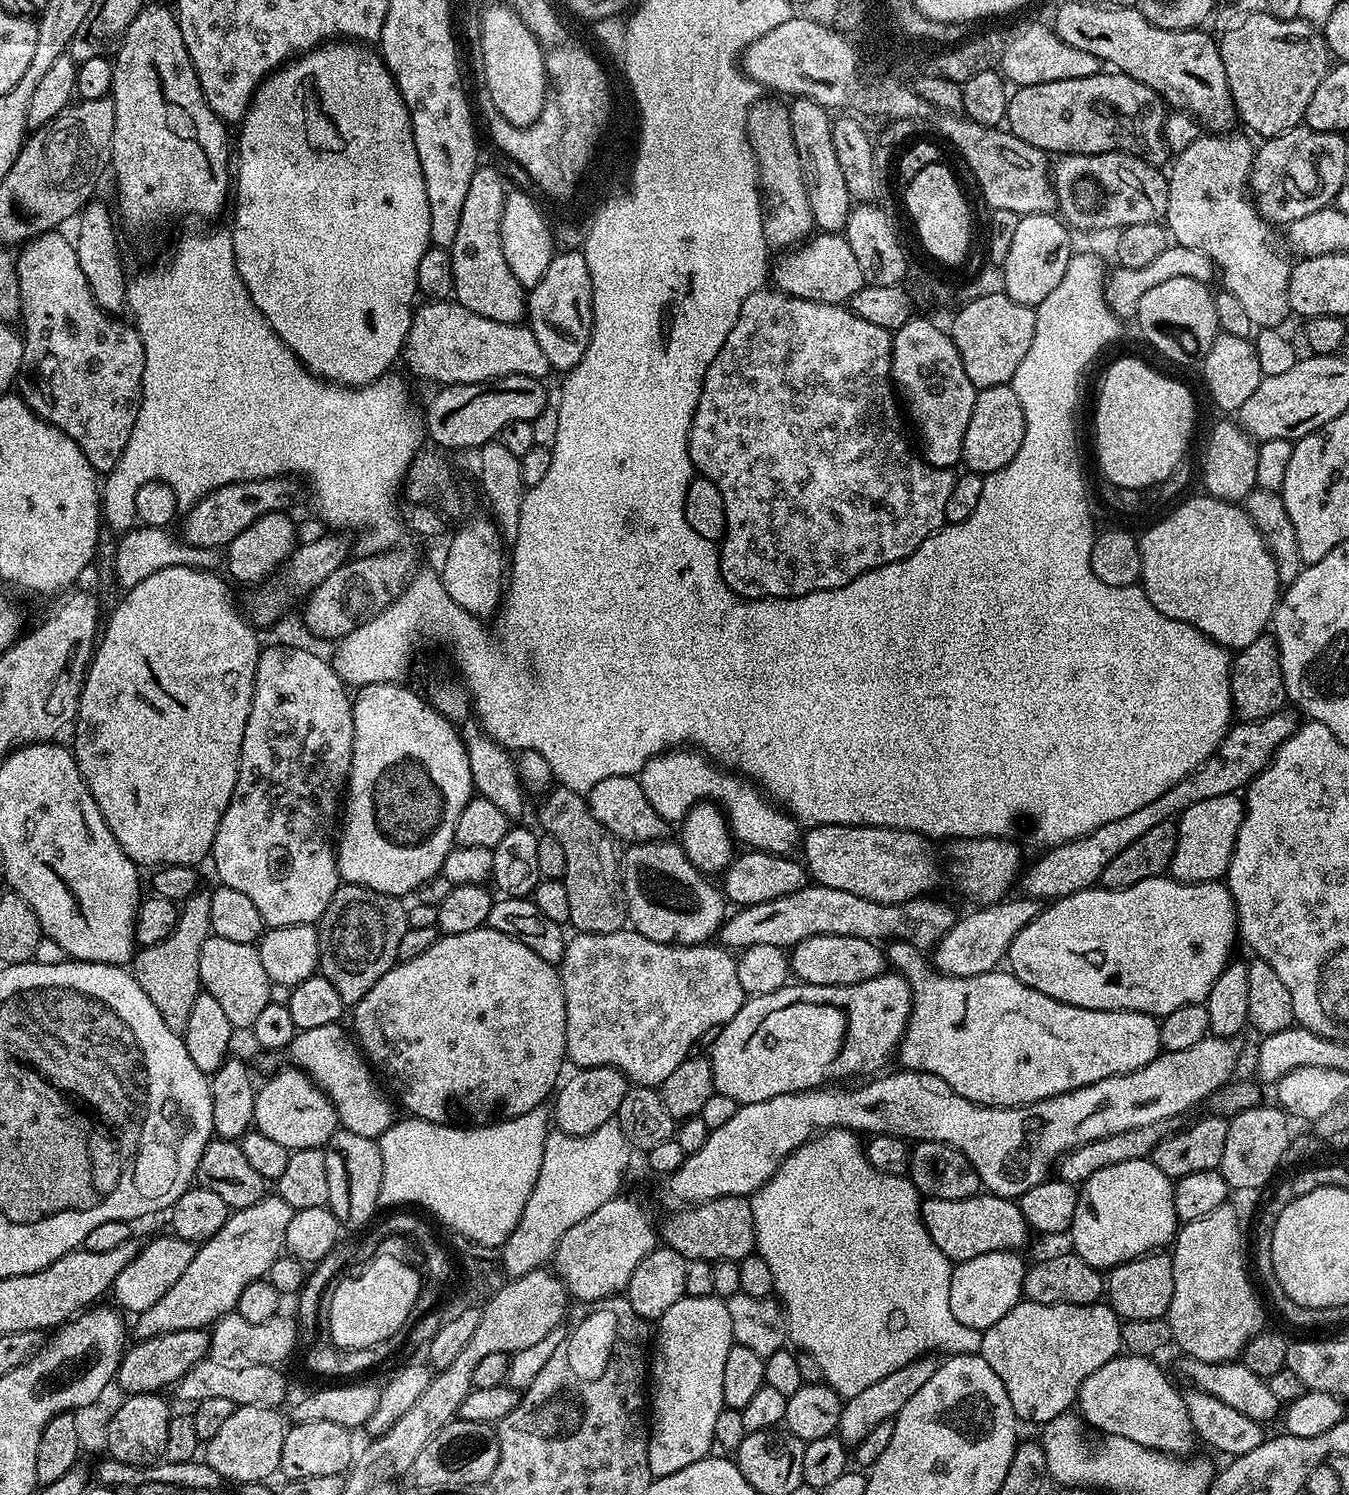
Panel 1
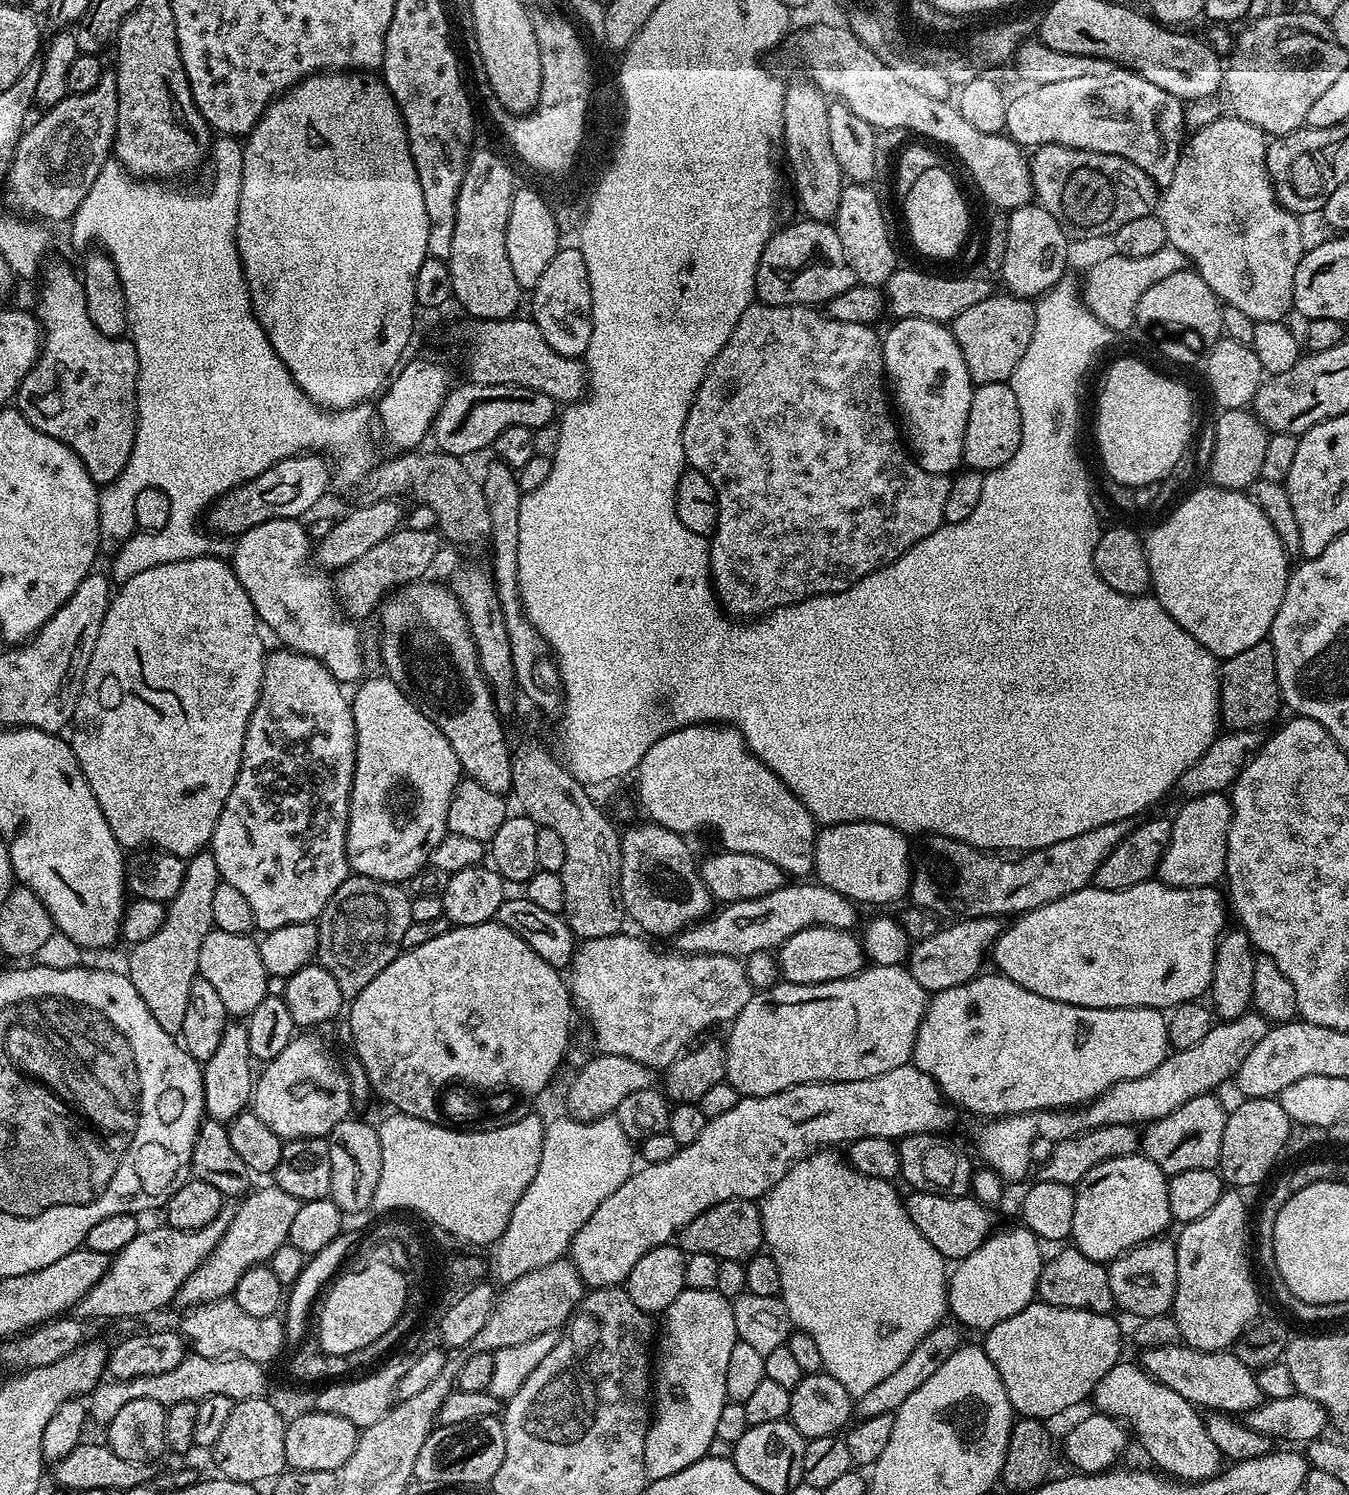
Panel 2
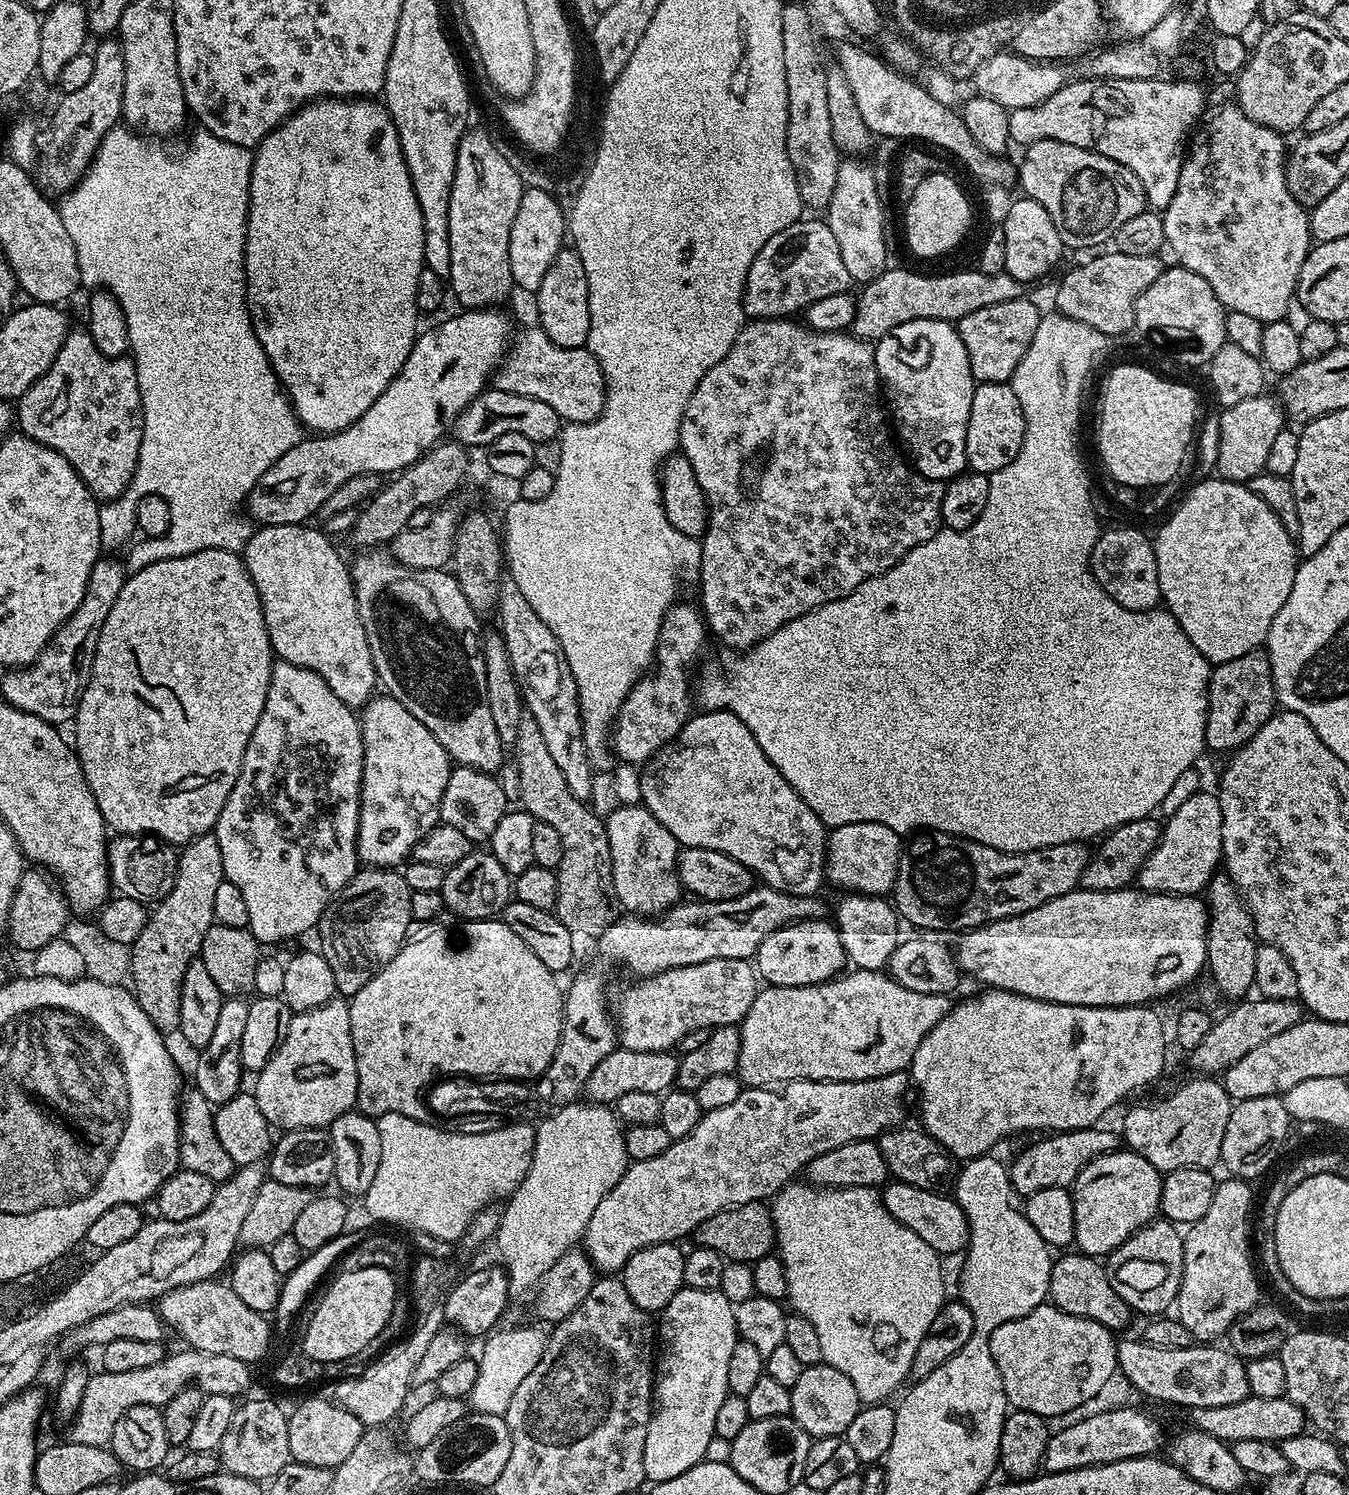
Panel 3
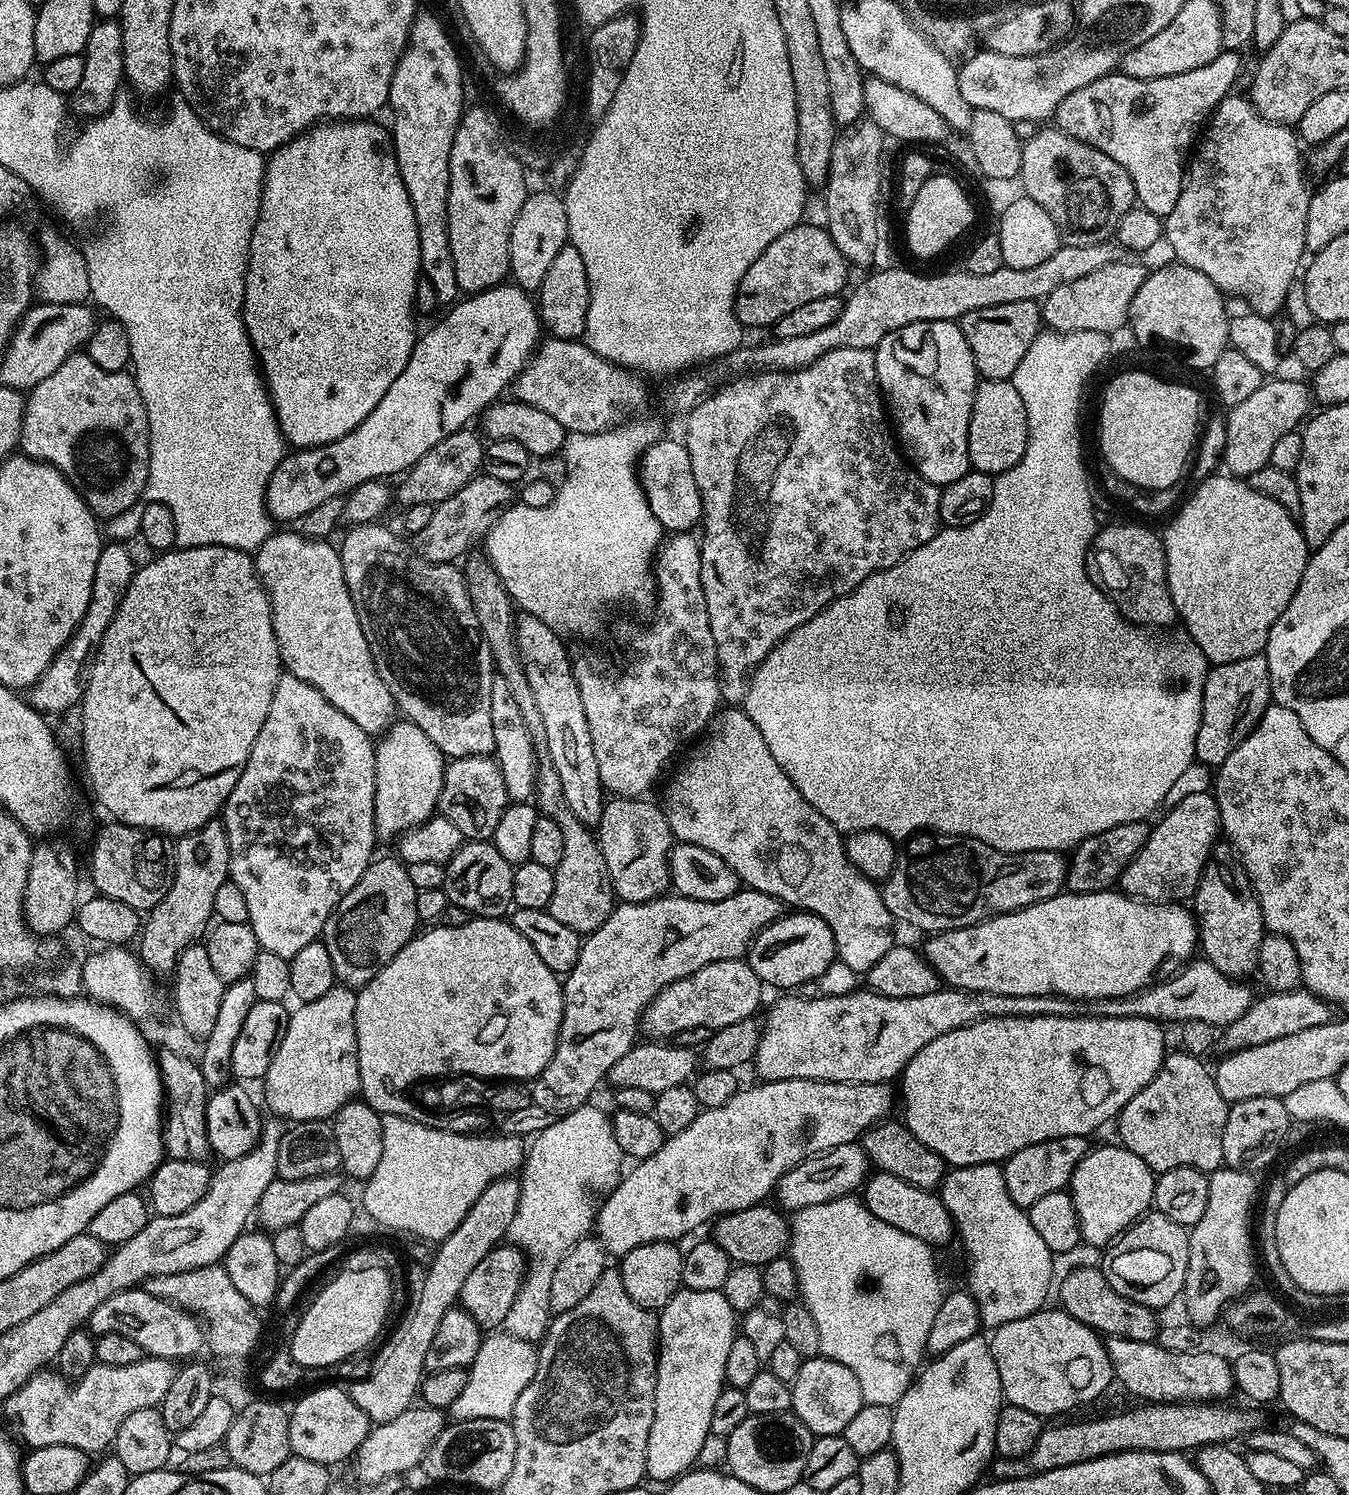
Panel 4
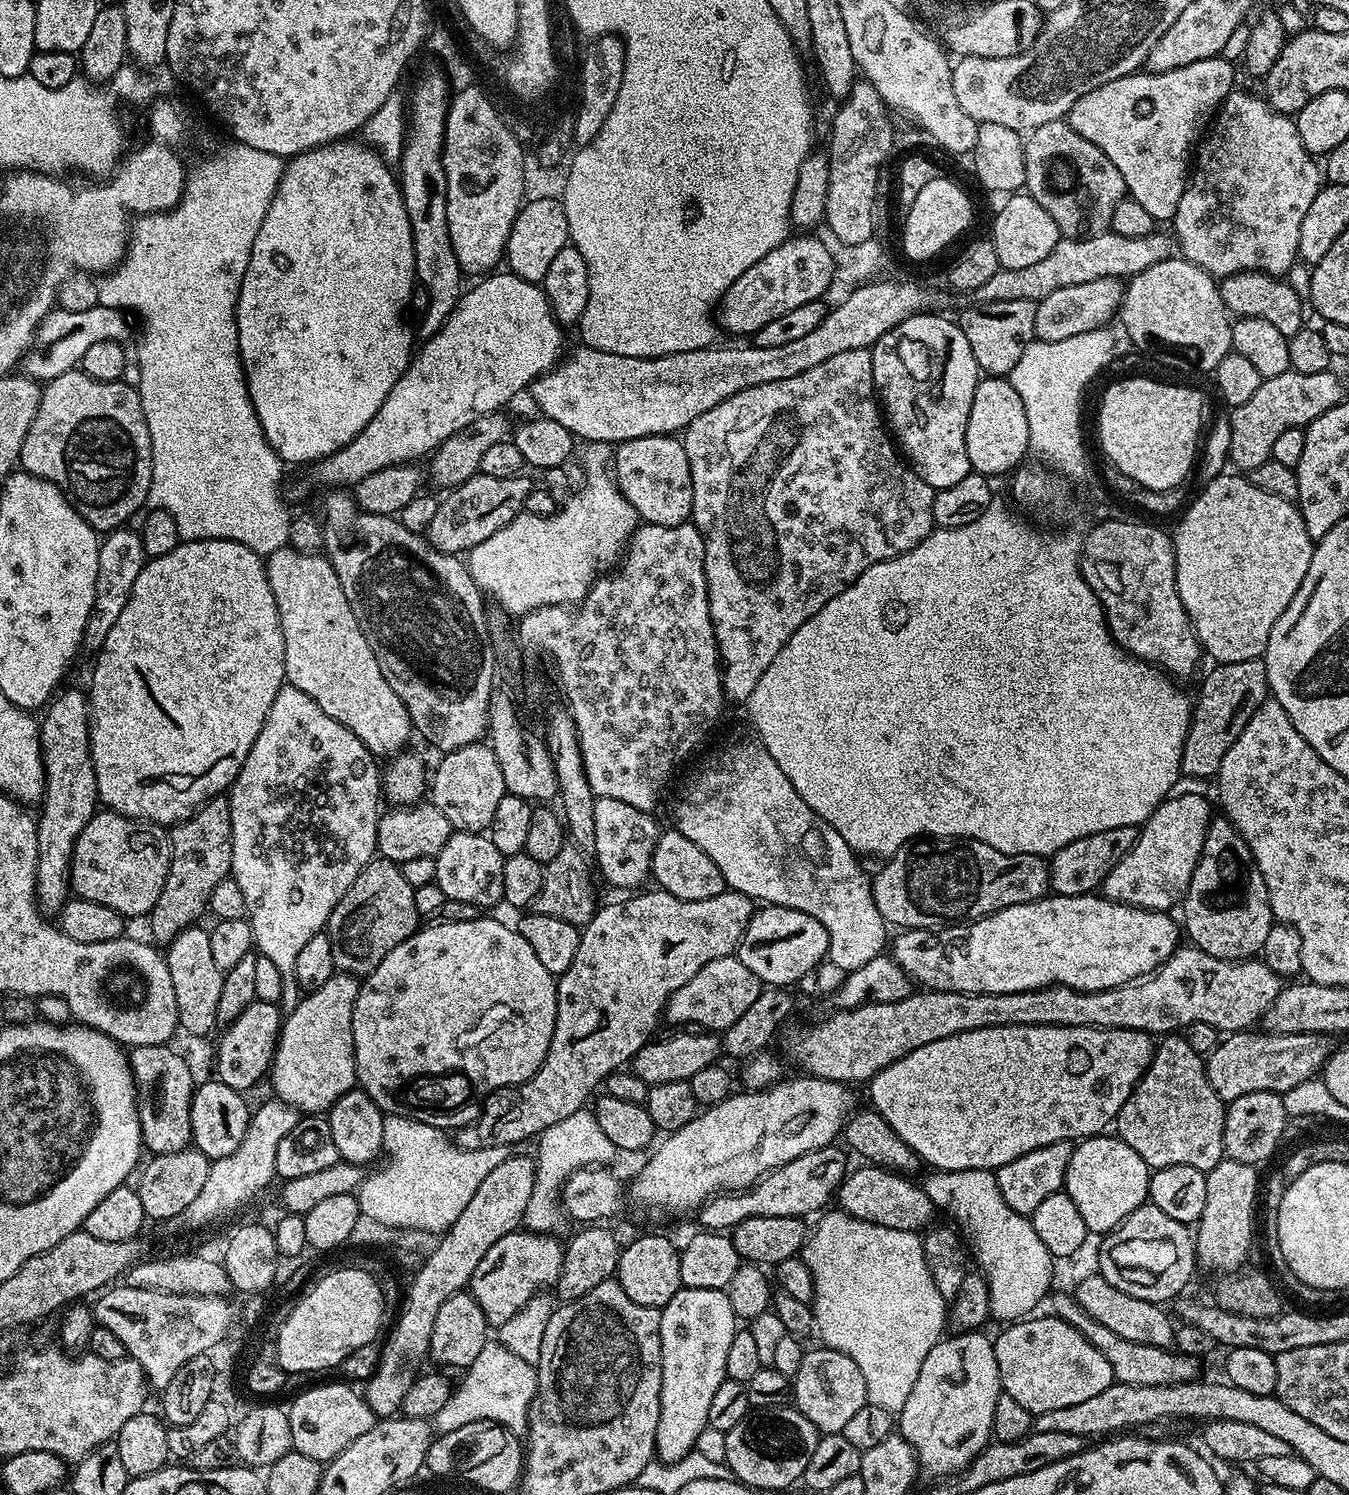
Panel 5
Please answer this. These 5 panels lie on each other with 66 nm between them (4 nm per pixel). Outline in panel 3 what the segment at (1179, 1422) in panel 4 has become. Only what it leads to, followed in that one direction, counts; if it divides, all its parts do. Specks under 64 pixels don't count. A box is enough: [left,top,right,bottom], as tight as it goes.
[1042,1395,1307,1474]

